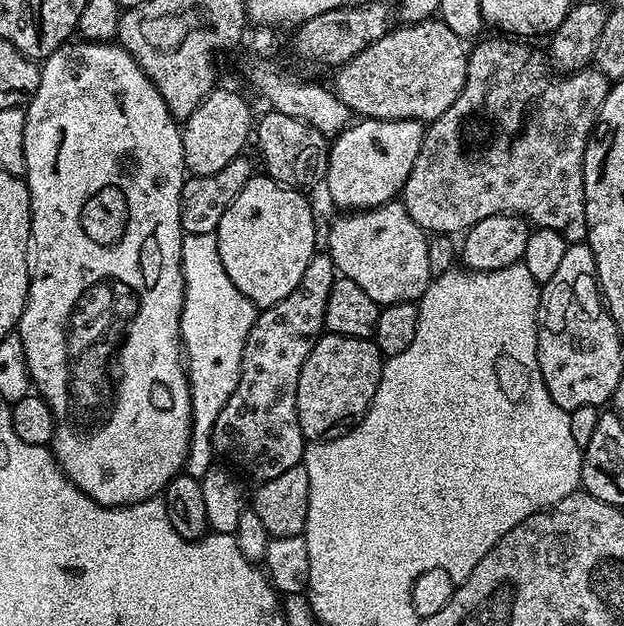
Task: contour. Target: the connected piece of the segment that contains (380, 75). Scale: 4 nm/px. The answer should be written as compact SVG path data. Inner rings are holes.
M439 18L394 27L349 64L336 69L332 87L350 113L366 120L432 122L455 102L465 85L469 52L461 44L462 37L447 30Z

